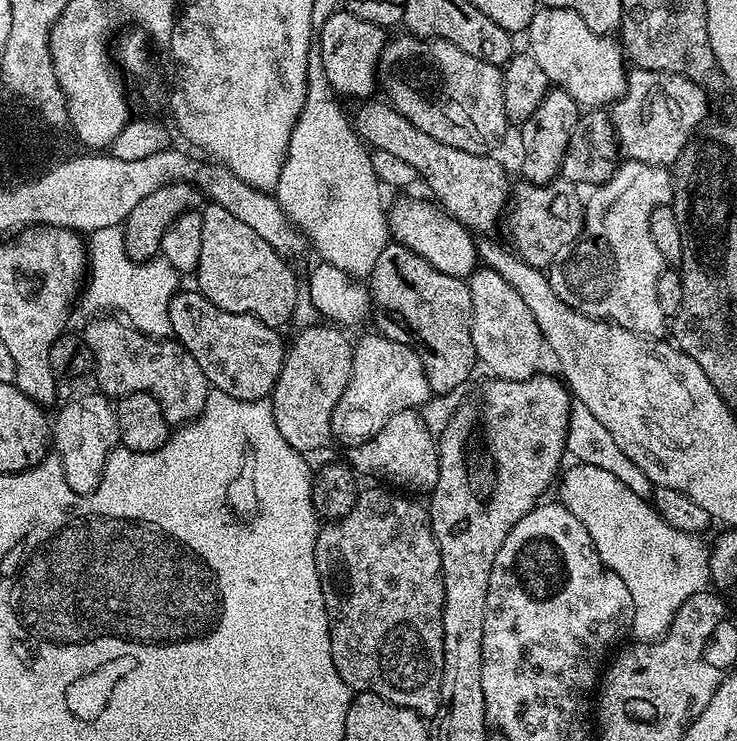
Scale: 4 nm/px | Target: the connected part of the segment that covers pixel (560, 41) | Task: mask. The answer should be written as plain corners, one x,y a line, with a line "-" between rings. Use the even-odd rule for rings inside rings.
537,7
534,18
528,24
526,39
528,39
527,51
532,53
534,62
542,66
549,82
561,88
566,94
570,94
570,98
574,98
576,103
585,109
600,110
605,106
611,106
626,90
629,69
624,68
626,57
623,47
611,35
590,30
590,26
586,26
586,22
582,22
582,18
574,14
574,10

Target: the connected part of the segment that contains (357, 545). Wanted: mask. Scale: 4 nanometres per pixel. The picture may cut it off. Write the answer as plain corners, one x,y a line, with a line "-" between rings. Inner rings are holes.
368,488
365,492
363,489
363,491
357,495
354,506
348,514
340,520
325,523
323,527
317,531
316,545
314,546
314,558
316,559
316,565
318,566
318,578
320,579
320,585
322,586
322,598
324,599
326,614
328,615
330,650
332,651
332,657
334,658
334,666
338,670
338,674
341,678
348,683
348,686
352,689
353,693
369,692
378,698
386,698
386,702
394,702
398,706
406,706
410,710
414,710
418,713
418,715
425,718
435,717
438,706
440,705
440,695
442,694
442,606
444,605
444,575
442,574
442,566
440,565
440,551
436,545
434,534
432,533
432,523
430,522
430,514
428,513
427,507
425,507
421,501
419,504
416,500
407,500
406,497
399,496
396,492
387,492
384,488

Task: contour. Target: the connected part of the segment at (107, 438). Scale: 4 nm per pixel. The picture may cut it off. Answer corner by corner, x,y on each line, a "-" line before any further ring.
97,392
83,400
63,403
59,408
50,436
55,453
63,464
63,478
74,493
88,496
100,485
108,455
119,445
115,405
109,397

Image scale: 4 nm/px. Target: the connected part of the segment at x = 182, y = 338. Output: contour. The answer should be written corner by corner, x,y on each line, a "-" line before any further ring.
177,290
168,307
172,336
176,343
190,354
190,358
194,358
198,366
202,366
202,374
206,374
209,385
215,391
225,392
239,400
263,400
271,397
272,388
283,368
286,353
286,340
284,342
280,337
281,333
275,328
266,326
266,322
258,318
246,314
234,314
214,306
214,302
207,300
199,290
184,291

